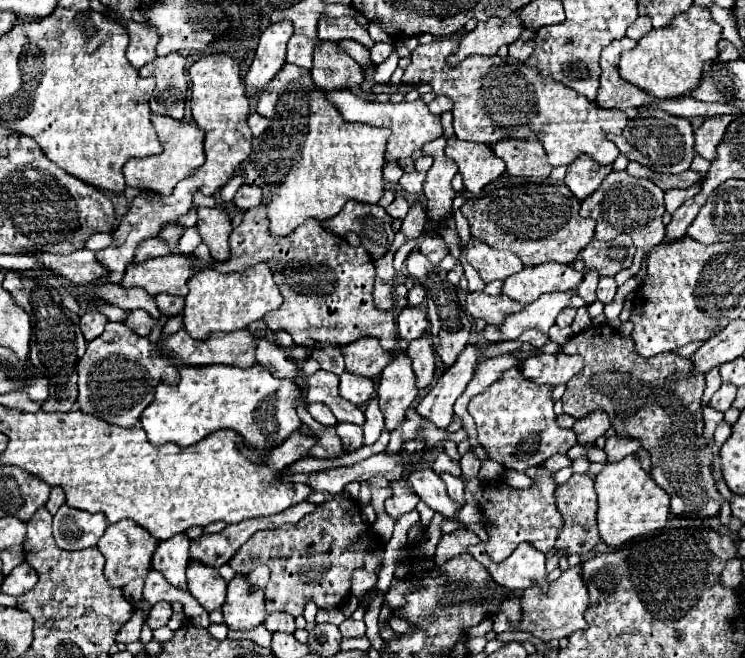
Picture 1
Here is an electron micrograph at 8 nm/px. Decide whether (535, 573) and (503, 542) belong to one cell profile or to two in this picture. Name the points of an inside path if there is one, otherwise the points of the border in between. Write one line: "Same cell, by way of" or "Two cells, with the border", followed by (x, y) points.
Two cells, with the border (486, 542), (487, 555), (495, 563), (500, 563), (507, 559), (513, 553), (514, 548), (524, 542), (528, 542), (535, 549), (545, 554)

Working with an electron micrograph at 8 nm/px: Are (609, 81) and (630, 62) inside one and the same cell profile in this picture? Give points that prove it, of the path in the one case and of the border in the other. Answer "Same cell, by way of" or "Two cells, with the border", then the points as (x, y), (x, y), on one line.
Two cells, with the border (637, 41), (634, 49), (624, 50), (621, 53), (618, 72), (625, 81), (628, 81), (628, 84), (644, 89), (644, 92), (656, 97), (656, 100)

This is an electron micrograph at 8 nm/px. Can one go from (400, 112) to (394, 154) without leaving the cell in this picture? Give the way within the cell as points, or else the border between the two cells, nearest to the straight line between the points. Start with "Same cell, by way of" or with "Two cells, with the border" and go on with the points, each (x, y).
Same cell, by way of (402, 132)

